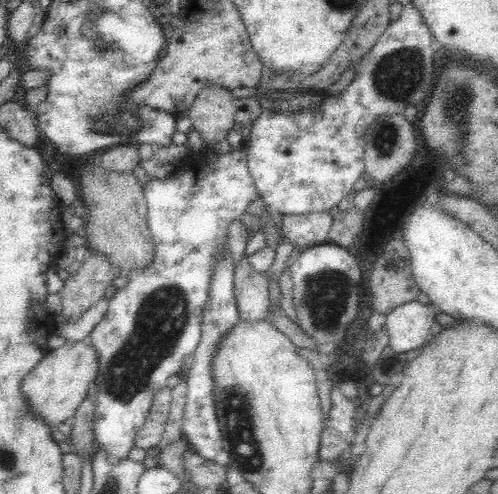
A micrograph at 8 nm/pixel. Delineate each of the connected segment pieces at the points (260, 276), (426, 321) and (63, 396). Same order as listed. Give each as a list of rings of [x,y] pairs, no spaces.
[[[250,256],[235,268],[234,290],[238,304],[239,320],[255,322],[263,320],[269,310],[269,278],[267,272],[258,273],[250,265]]]
[[[417,300],[398,306],[387,315],[389,347],[398,353],[422,347],[435,321],[436,310]]]
[[[67,341],[63,346],[51,349],[22,380],[25,402],[44,424],[56,428],[61,422],[71,421],[75,410],[91,389],[98,374],[98,353],[91,343]]]

